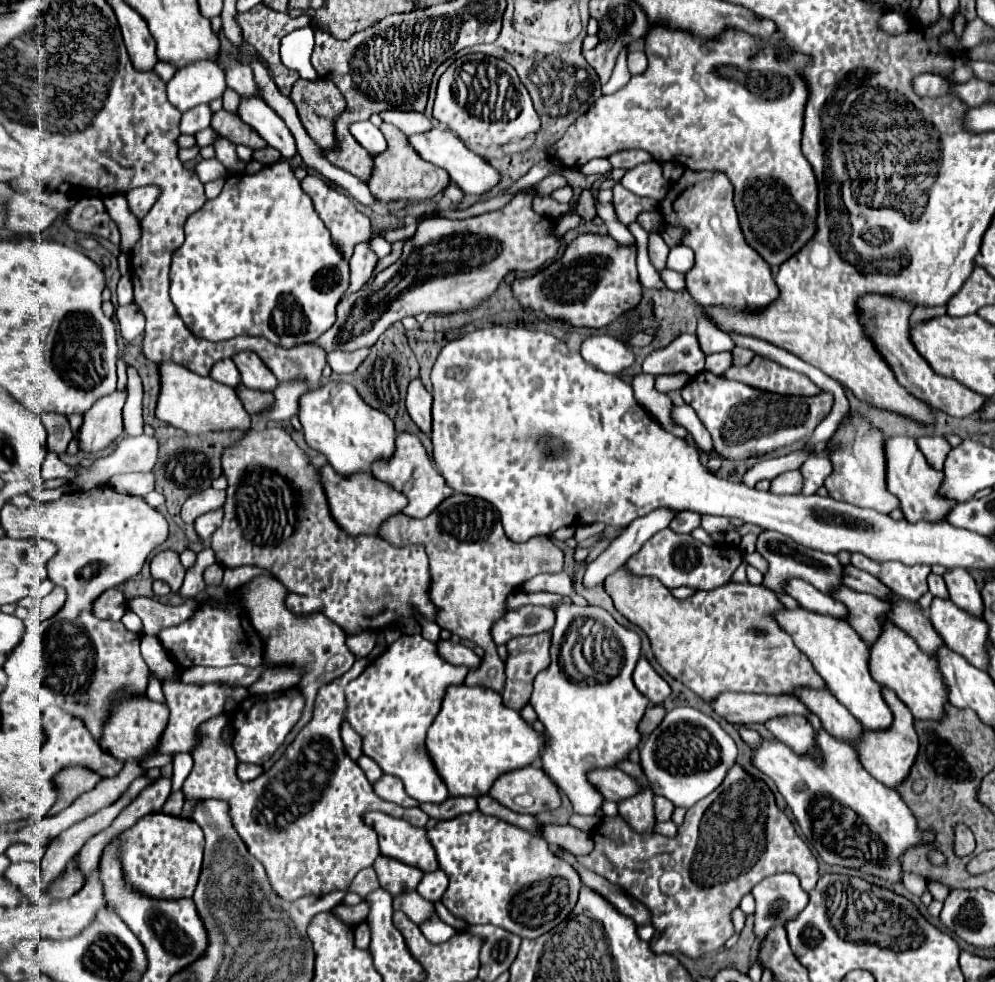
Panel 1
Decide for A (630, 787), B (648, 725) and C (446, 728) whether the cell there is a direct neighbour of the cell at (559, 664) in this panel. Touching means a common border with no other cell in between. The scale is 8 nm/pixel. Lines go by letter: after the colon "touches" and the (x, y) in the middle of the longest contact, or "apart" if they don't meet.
A: touches (591, 782)
B: touches (639, 721)
C: touches (543, 747)

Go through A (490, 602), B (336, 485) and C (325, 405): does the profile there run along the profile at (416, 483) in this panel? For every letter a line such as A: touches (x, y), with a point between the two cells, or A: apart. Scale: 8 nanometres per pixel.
A: touches (430, 512)
B: touches (393, 488)
C: touches (387, 457)

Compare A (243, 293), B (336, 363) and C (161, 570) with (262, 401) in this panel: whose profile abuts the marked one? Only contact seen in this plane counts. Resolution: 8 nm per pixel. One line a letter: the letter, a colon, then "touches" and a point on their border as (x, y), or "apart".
A: apart
B: apart
C: apart

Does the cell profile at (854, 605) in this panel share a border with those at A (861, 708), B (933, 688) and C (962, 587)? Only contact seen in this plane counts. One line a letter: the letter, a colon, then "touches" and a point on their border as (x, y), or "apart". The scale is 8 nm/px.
A: touches (856, 632)
B: touches (881, 630)
C: apart

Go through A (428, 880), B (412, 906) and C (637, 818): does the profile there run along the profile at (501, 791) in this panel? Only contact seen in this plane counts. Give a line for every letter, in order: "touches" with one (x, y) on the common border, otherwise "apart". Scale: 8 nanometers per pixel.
A: apart
B: apart
C: apart

